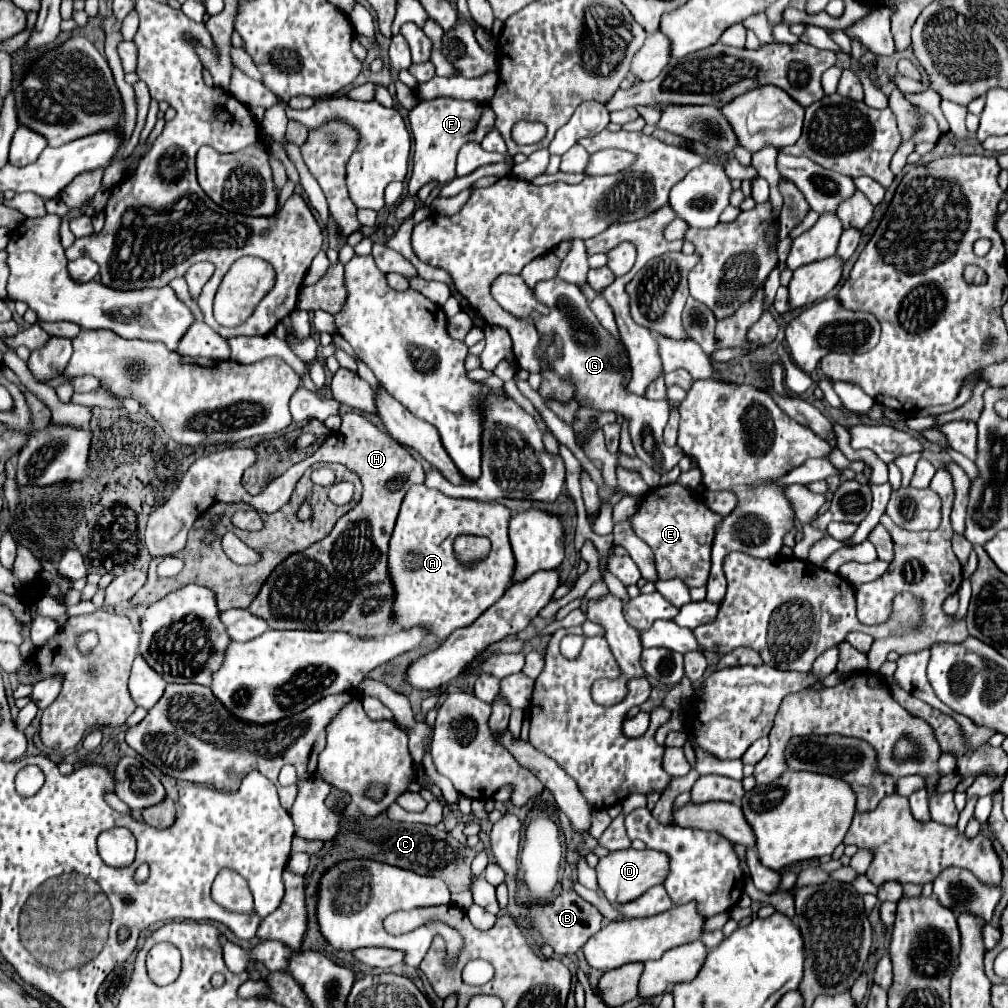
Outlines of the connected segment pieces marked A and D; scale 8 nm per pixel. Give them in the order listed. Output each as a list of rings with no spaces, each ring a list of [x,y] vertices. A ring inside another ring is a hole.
[[[413,486],[401,504],[401,512],[389,542],[389,570],[393,570],[393,582],[397,582],[397,606],[393,606],[395,622],[403,628],[413,624],[423,624],[435,642],[443,642],[453,630],[469,626],[477,620],[489,606],[493,606],[501,594],[513,584],[515,558],[507,536],[509,508],[499,502],[479,502],[471,498],[449,498],[439,490],[429,490],[425,486]],[[459,534],[477,534],[491,540],[491,552],[487,558],[475,560],[471,566],[463,566],[453,550],[453,540]]]
[[[627,848],[627,850],[609,852],[597,864],[597,882],[599,882],[599,888],[601,888],[603,896],[611,904],[631,902],[631,900],[639,898],[643,892],[647,892],[649,888],[653,888],[657,884],[663,884],[667,876],[669,876],[669,856],[665,852],[649,850],[649,848],[645,848],[645,850]]]

